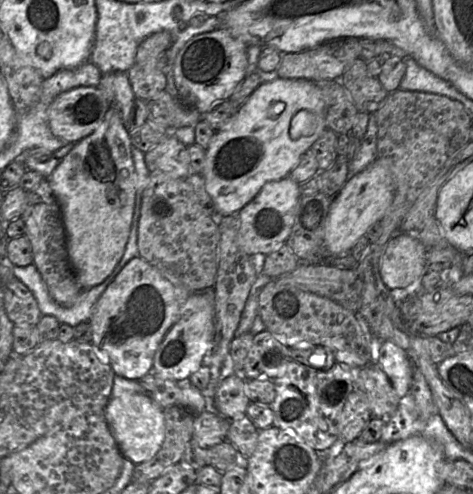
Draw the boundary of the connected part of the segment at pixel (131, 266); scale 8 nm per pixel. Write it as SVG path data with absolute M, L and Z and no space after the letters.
M132 258L104 290L93 309L89 320L92 344L116 375L139 380L153 371L155 353L179 319L190 294L189 290L172 283L144 258Z

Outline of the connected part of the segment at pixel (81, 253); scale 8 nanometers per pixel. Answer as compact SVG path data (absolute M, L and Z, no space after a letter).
M112 106L100 126L75 143L48 178L60 206L66 231L67 253L74 275L83 289L101 284L114 270L124 254L129 238L135 205L136 175L132 158L130 131L120 113Z

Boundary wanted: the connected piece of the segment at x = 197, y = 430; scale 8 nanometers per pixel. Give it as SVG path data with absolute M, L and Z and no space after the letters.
M214 411L195 414L193 437L204 449L228 441L230 421Z

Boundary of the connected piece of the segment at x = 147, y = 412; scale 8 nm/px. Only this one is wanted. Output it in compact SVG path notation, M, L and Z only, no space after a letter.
M123 392L109 400L105 411L109 429L124 457L137 465L157 454L165 439L165 421L163 408L150 395Z

